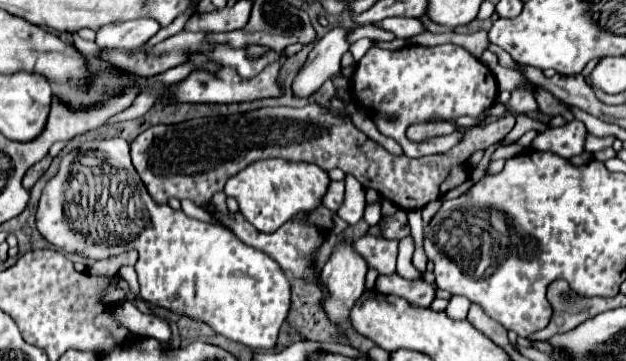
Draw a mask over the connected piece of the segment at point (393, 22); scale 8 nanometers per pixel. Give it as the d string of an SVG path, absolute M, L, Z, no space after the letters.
M390 17L390 19L384 19L378 23L380 27L392 31L396 37L400 39L410 39L414 35L420 35L420 33L426 33L426 27L420 19L404 19L404 17Z

